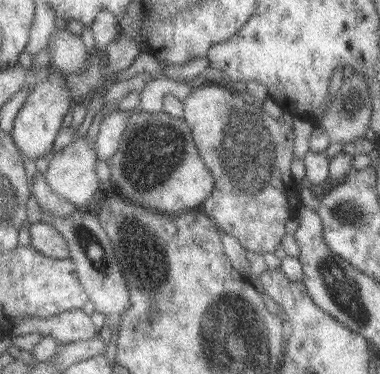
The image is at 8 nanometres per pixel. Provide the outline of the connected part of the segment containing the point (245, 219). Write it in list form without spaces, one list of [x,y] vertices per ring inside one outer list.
[[[201,81],[193,86],[182,101],[185,124],[205,169],[213,176],[214,186],[198,209],[222,235],[235,238],[239,245],[254,253],[274,253],[285,234],[285,222],[294,217],[299,207],[299,185],[290,176],[293,135],[289,124],[281,117],[270,117],[259,103],[244,102],[231,88]]]

